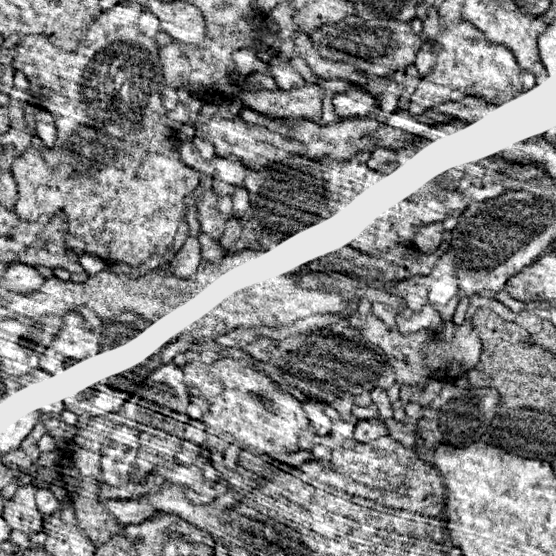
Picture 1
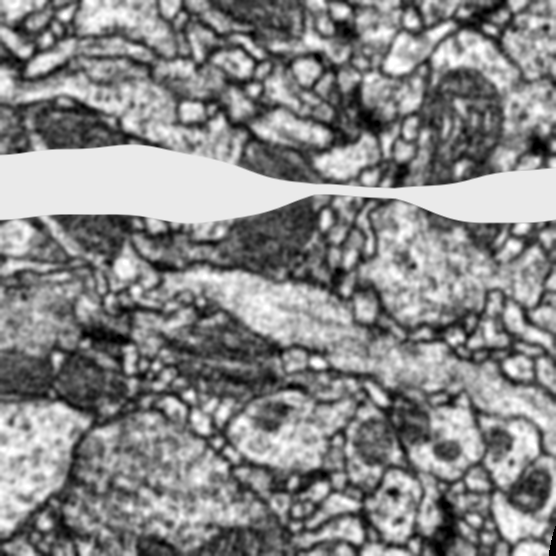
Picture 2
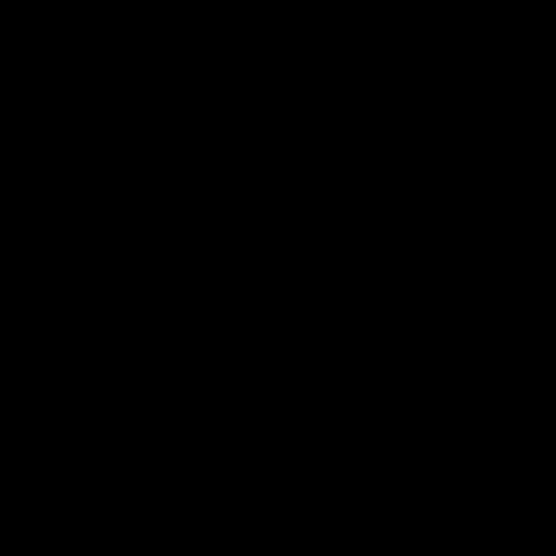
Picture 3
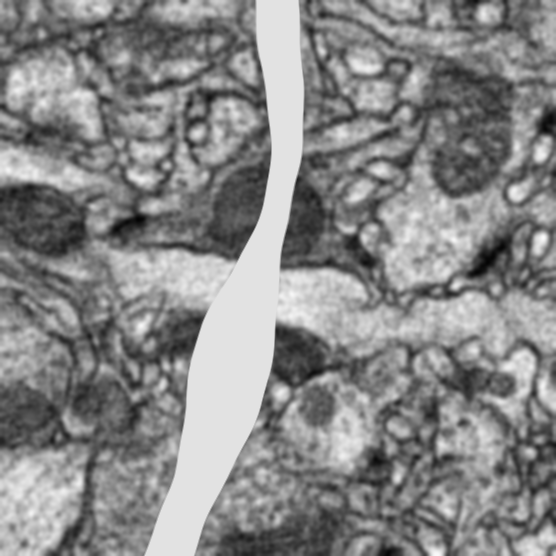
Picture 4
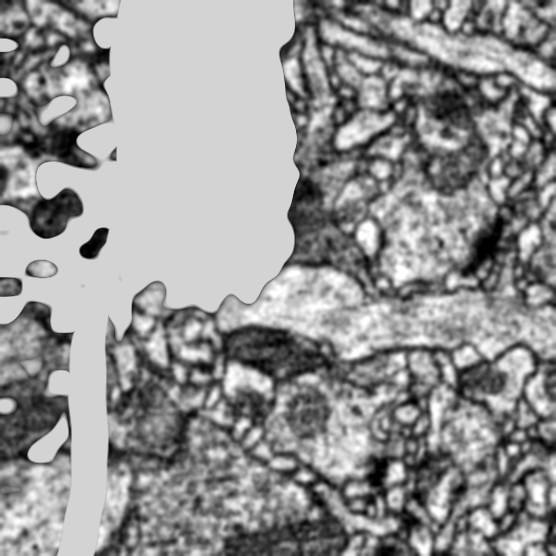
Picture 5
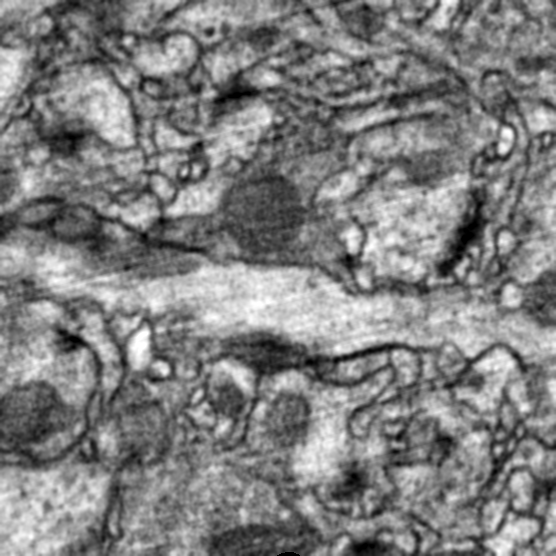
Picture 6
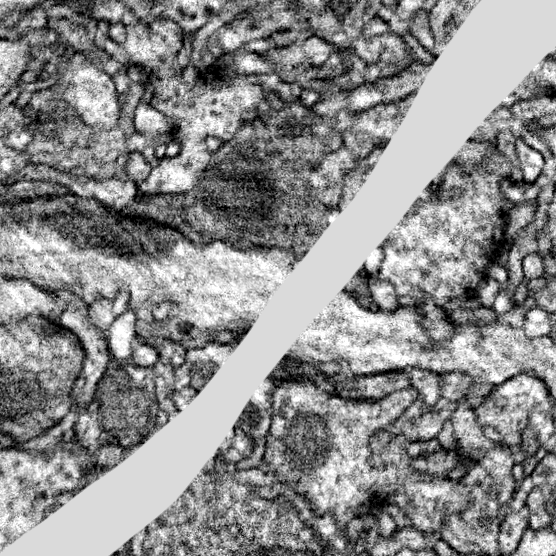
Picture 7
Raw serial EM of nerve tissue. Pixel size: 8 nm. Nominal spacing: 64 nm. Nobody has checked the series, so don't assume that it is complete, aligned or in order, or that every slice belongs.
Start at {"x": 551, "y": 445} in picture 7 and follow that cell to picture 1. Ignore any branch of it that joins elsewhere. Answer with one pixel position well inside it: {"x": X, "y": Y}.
{"x": 19, "y": 342}

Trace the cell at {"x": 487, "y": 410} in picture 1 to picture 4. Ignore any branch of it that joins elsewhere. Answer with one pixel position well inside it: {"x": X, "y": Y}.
{"x": 103, "y": 409}

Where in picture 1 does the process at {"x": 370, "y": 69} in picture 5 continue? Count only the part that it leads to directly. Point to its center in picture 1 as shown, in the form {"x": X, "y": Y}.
{"x": 182, "y": 21}

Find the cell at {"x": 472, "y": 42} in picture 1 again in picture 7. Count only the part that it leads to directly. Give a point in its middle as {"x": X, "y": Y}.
{"x": 94, "y": 94}

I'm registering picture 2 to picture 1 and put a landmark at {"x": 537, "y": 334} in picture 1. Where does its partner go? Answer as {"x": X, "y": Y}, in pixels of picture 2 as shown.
{"x": 21, "y": 286}

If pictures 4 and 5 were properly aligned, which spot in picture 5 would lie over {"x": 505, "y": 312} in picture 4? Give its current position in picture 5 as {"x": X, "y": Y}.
{"x": 500, "y": 310}

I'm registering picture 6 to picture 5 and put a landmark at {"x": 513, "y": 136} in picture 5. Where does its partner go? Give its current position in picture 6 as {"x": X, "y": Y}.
{"x": 499, "y": 134}

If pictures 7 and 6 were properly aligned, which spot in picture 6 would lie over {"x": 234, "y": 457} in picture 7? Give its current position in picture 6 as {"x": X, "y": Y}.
{"x": 213, "y": 438}

